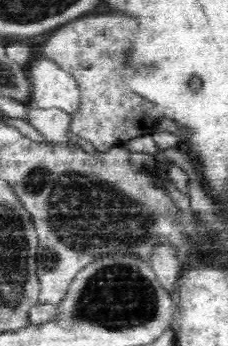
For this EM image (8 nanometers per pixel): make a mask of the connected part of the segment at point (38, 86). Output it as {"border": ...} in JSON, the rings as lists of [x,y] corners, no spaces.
{"border":[[[35,50],[35,60],[31,64],[31,74],[35,76],[35,82],[32,83],[32,105],[39,109],[48,109],[51,107],[60,108],[69,114],[74,114],[78,110],[78,100],[80,92],[77,81],[72,74],[63,70],[56,62],[41,58],[41,50]]]}

